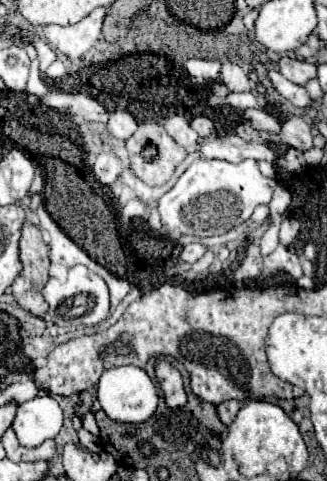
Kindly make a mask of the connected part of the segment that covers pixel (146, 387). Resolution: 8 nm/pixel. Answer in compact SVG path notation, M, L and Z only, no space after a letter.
M121 366L121 368L111 368L105 370L105 374L99 380L99 402L101 408L105 410L105 414L121 424L139 424L145 422L145 418L151 418L159 396L157 396L157 388L151 382L151 378L147 376L145 370L137 368L137 366Z

